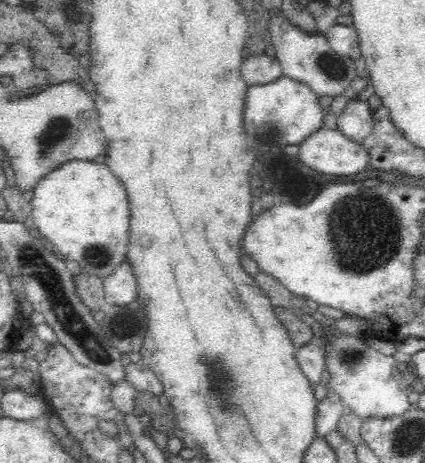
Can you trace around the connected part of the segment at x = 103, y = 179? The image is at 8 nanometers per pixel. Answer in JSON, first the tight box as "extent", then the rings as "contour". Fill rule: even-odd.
{"extent":[30,160,130,280],"contour":[[[72,160],[54,169],[34,187],[30,226],[57,254],[66,261],[74,261],[81,271],[102,280],[111,277],[127,261],[130,241],[130,200],[126,188],[106,163],[94,160]]]}

